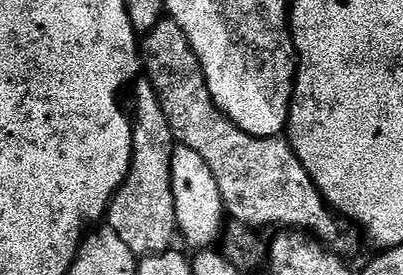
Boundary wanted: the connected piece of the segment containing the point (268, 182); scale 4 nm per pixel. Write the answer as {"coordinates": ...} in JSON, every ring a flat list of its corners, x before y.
{"coordinates":[[159,21,157,27,142,38,141,61,145,66,146,80,155,89,176,142,197,151,205,159,220,188,226,216,235,220,232,222,254,231,271,228,275,231,302,231,328,247,343,251,347,241,339,226,340,218,316,187,290,140,279,135,249,135,215,106,201,63,193,47,189,47,185,31,181,31,175,21]]}

